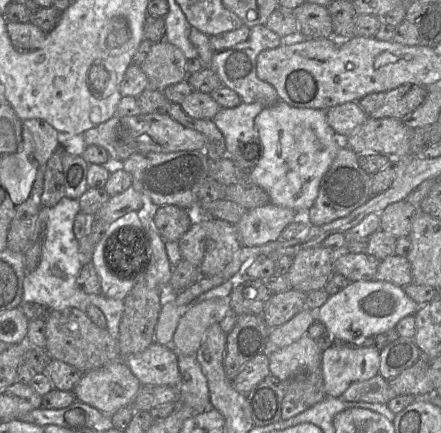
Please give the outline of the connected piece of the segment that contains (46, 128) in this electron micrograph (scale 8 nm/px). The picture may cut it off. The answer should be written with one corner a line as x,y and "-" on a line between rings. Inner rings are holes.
23,120
33,139
34,158
39,167
44,167
55,150
62,145
62,134
44,120

